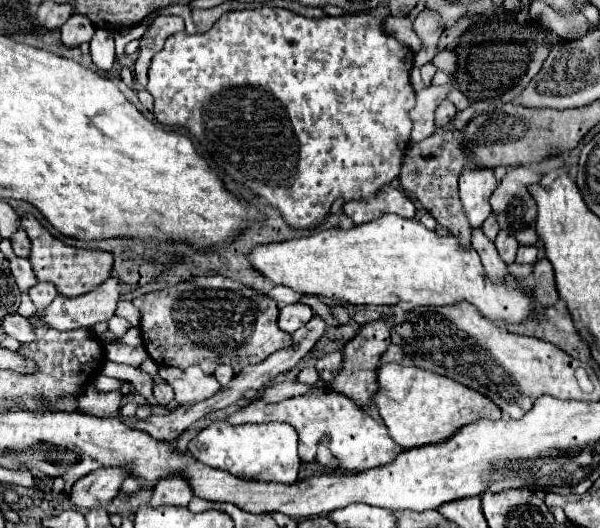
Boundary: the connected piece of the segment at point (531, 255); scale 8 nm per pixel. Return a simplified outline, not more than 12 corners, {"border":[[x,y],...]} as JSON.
{"border":[[537,247],[517,249],[517,263],[535,263]]}

